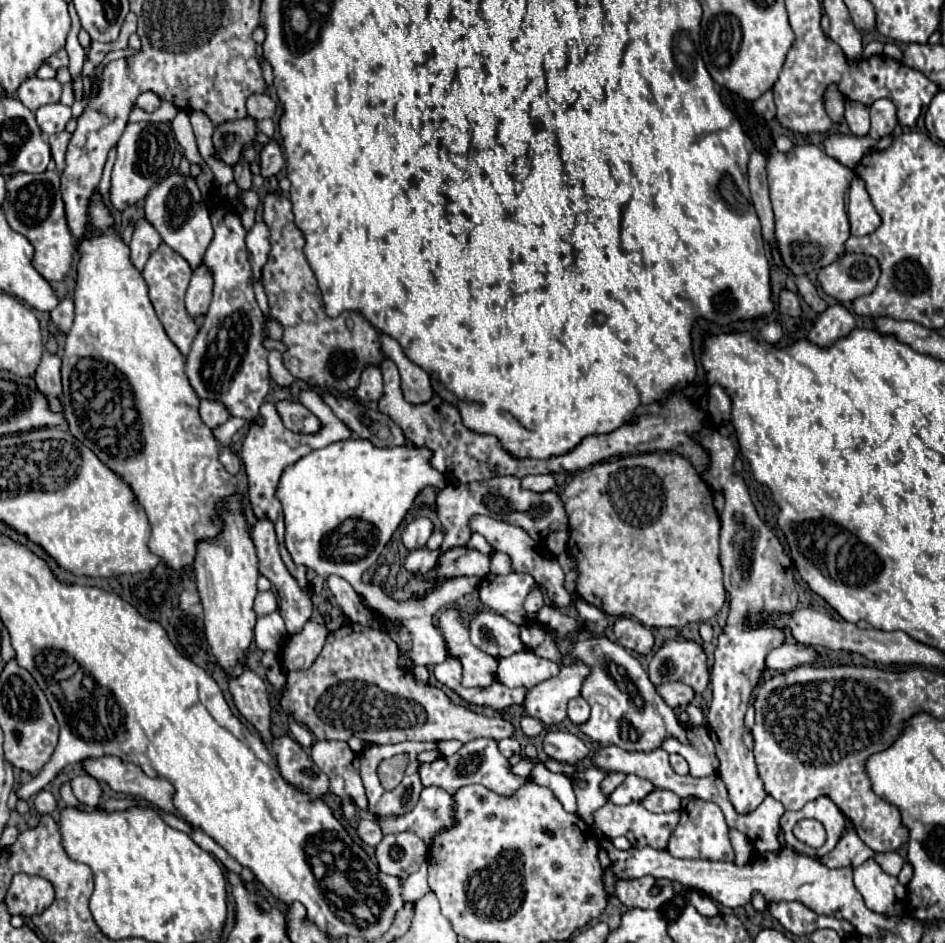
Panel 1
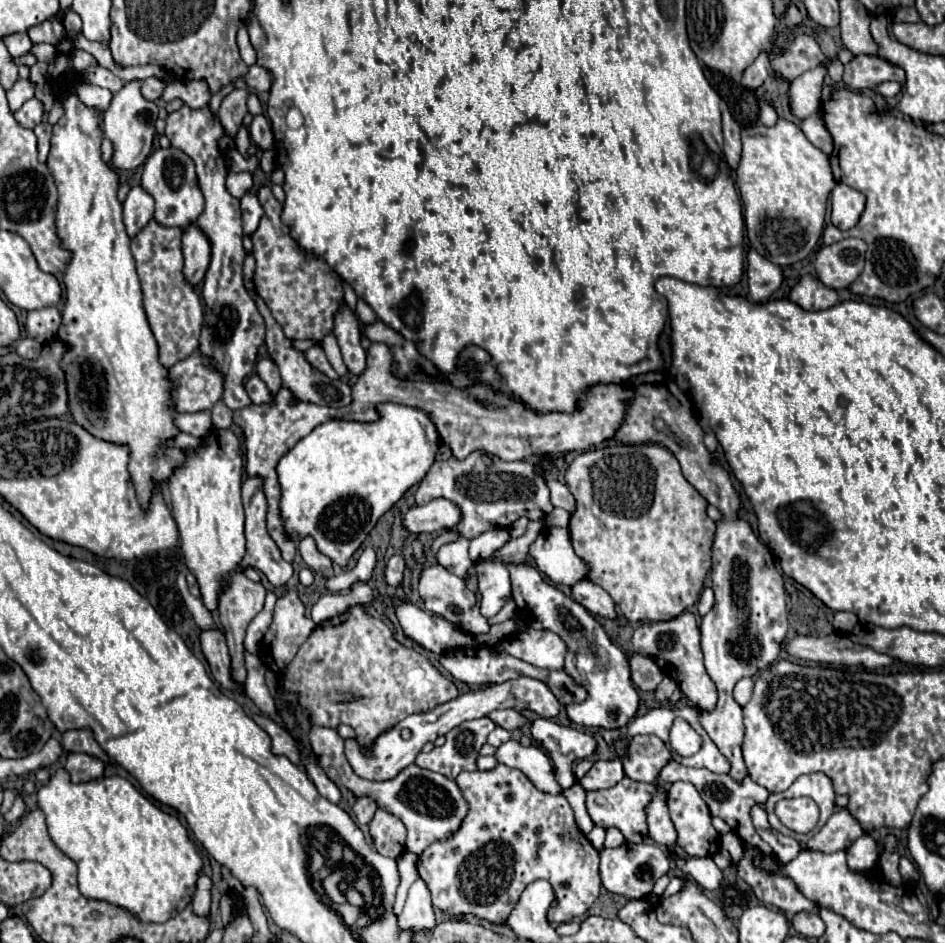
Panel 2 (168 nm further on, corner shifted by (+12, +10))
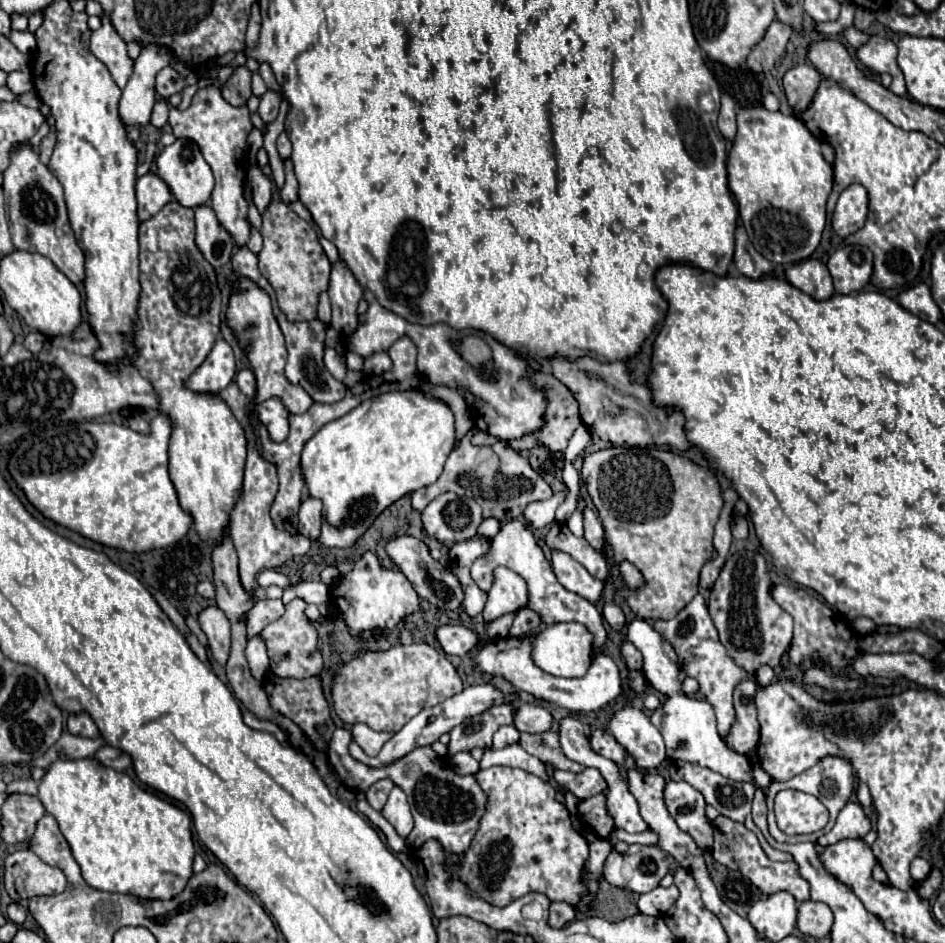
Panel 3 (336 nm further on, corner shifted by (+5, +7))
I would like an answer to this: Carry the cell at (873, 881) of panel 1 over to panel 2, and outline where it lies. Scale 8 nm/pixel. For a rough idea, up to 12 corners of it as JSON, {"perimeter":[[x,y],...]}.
{"perimeter":[[864,833],[846,849],[854,871],[874,873],[876,839]]}

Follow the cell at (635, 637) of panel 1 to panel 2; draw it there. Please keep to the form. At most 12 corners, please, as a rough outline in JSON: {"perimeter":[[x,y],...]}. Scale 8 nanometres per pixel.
{"perimeter":[[590,579],[572,585],[572,599],[592,615],[614,619],[612,597]]}

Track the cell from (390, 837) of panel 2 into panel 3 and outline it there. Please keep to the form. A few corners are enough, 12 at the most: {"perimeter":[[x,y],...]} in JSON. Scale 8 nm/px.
{"perimeter":[[393,788],[381,810],[383,818],[407,838],[411,810],[401,788]]}

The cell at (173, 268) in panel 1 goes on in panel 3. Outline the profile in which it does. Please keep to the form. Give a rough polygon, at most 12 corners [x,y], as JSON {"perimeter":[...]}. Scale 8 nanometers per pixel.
{"perimeter":[[175,200],[139,226],[133,366],[173,422],[169,476],[217,546],[243,488],[229,406],[183,388],[221,290]]}

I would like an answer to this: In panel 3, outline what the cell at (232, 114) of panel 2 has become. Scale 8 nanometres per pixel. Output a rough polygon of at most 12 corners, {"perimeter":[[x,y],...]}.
{"perimeter":[[237,66],[221,94],[231,106],[251,98],[251,72]]}

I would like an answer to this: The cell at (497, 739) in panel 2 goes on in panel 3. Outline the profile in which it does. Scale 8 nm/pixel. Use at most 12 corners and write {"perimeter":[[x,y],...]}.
{"perimeter":[[501,726],[493,736],[493,748],[519,742],[515,726]]}

